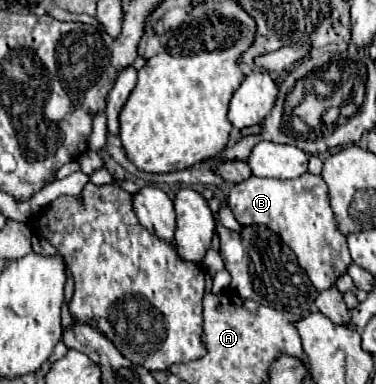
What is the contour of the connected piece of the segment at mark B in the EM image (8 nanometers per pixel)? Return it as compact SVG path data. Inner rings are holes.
M304 173L290 181L250 175L230 189L228 207L240 225L266 225L268 229L276 231L296 253L300 267L304 267L318 291L336 287L338 277L346 273L352 263L348 245L344 243L346 237L340 233L330 207L328 185L318 175Z

